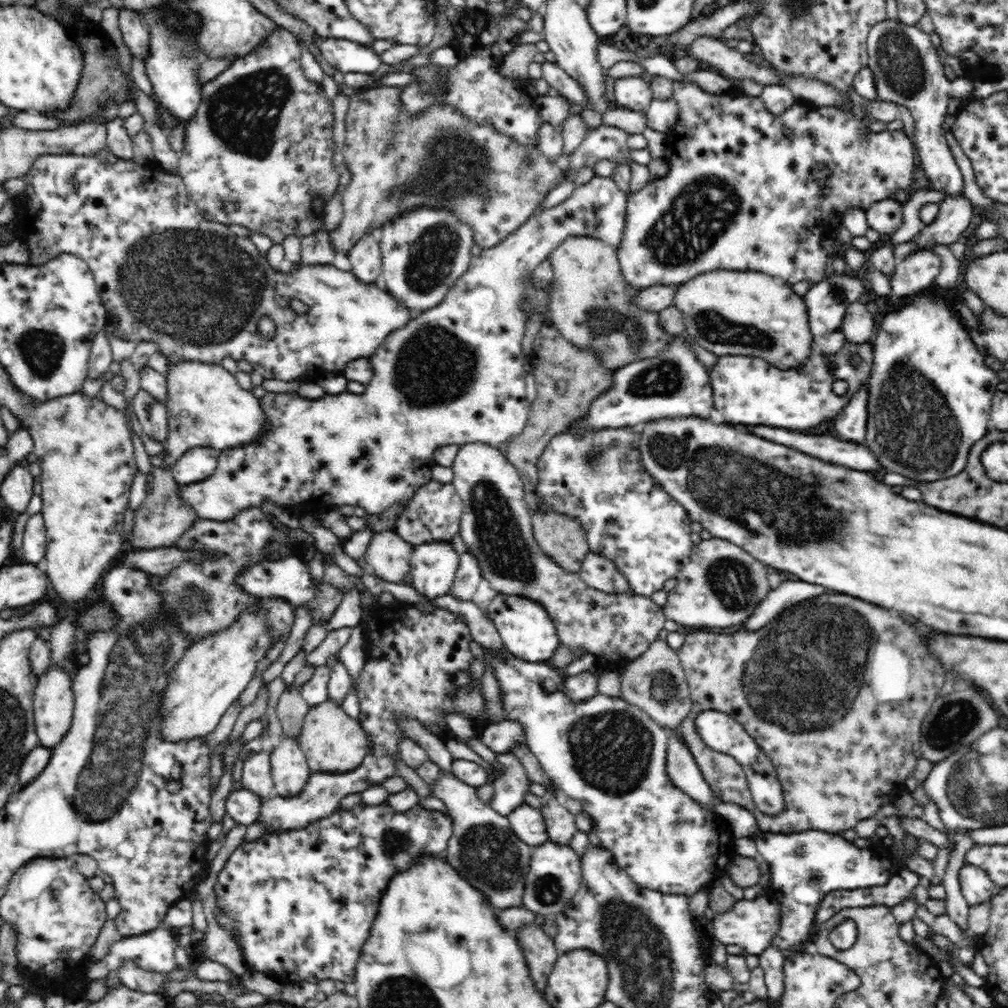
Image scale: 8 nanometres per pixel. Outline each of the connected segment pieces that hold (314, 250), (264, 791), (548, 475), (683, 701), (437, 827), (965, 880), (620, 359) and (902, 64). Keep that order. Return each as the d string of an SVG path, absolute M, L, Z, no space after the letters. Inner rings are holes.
M318 229L301 238L301 263L306 265L332 265L335 252L328 230Z
M260 751L246 757L239 767L239 779L242 787L265 799L273 796L273 778L271 777L270 753Z
M582 416L579 420L574 420L573 424L570 424L568 431L564 431L561 434L554 435L549 439L548 444L545 446L545 450L541 452L540 458L537 459L537 485L535 493L537 494L538 509L541 512L554 512L558 514L564 514L566 517L573 518L577 524L581 526L581 529L585 531L585 538L587 540L589 550L594 554L599 554L600 557L606 561L612 561L615 567L626 577L629 587L639 595L650 597L654 592L662 590L664 582L669 578L674 578L682 570L685 564L688 564L690 556L692 556L692 549L694 543L692 543L692 530L690 528L691 517L686 514L687 510L682 508L682 505L676 504L672 500L672 495L668 494L664 487L661 487L652 476L648 475L641 466L641 451L640 451L640 438L642 438L643 432L634 432L634 428L630 430L628 427L604 427L604 428L591 428L587 425L586 416ZM577 430L598 430L598 432L588 432L584 436L579 436Z
M656 639L637 659L619 673L620 697L628 704L640 707L648 716L666 730L675 730L692 708L690 691L676 650L666 640Z
M360 802L352 806L350 810L338 807L330 816L310 823L306 827L300 827L299 829L278 828L276 831L265 833L256 840L249 841L242 844L240 848L236 848L228 857L220 874L218 874L218 882L213 889L216 893L217 910L215 916L217 923L224 931L232 934L232 938L236 938L236 942L243 953L243 959L251 970L263 972L281 985L290 985L297 981L317 984L320 980L340 980L340 982L352 985L357 962L363 953L363 947L366 939L368 939L373 920L376 918L381 894L388 887L389 880L392 879L392 876L396 876L398 872L406 870L410 863L420 855L445 856L447 840L450 838L452 831L453 820L450 816L429 807L423 807L420 804L413 806L408 812L400 813L394 812L387 804L366 806Z
M972 864L964 866L959 875L962 895L970 907L989 901L997 890L984 870Z
M568 235L549 254L552 264L553 279L549 287L549 303L547 304L550 324L556 325L562 337L577 347L593 348L602 357L602 362L608 368L622 368L637 360L656 356L673 337L662 332L657 324L657 313L640 310L631 298L639 291L625 284L621 268L617 261L616 248L590 235Z
M886 19L872 26L866 47L867 67L873 72L878 100L906 106L914 118L916 150L924 172L931 180L930 188L944 191L946 197L964 195L964 175L944 138L942 123L948 114L950 98L970 96L974 92L974 80L958 77L951 81L945 75L944 64L930 35L899 20Z

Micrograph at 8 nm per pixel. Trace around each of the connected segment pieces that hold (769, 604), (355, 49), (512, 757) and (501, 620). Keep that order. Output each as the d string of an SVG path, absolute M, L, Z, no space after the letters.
M786 580L780 586L766 595L763 601L752 611L752 614L746 618L740 628L745 630L758 630L767 622L770 622L776 614L780 614L780 610L786 610L788 606L808 600L808 598L816 598L820 594L826 594L824 586L816 586L810 582L802 582L802 580Z
M313 34L314 45L322 56L343 74L346 72L360 72L372 74L382 64L380 55L368 45L360 45L347 39L322 38Z
M497 753L496 759L502 764L503 773L492 780L494 794L490 805L500 815L508 816L525 804L524 796L530 792L531 780L516 754Z
M498 593L488 605L487 613L494 621L506 650L522 661L546 663L560 645L555 619L538 600L525 595Z

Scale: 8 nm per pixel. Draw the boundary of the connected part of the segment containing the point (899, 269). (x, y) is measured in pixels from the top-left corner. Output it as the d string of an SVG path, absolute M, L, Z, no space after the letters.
M936 249L919 251L901 260L888 276L892 295L898 298L914 294L932 285L941 272L942 261Z

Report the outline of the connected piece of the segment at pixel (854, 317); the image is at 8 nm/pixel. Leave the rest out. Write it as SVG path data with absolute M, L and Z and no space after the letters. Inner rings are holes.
M858 301L848 305L841 326L848 342L860 344L874 339L874 315L866 309L866 304Z

